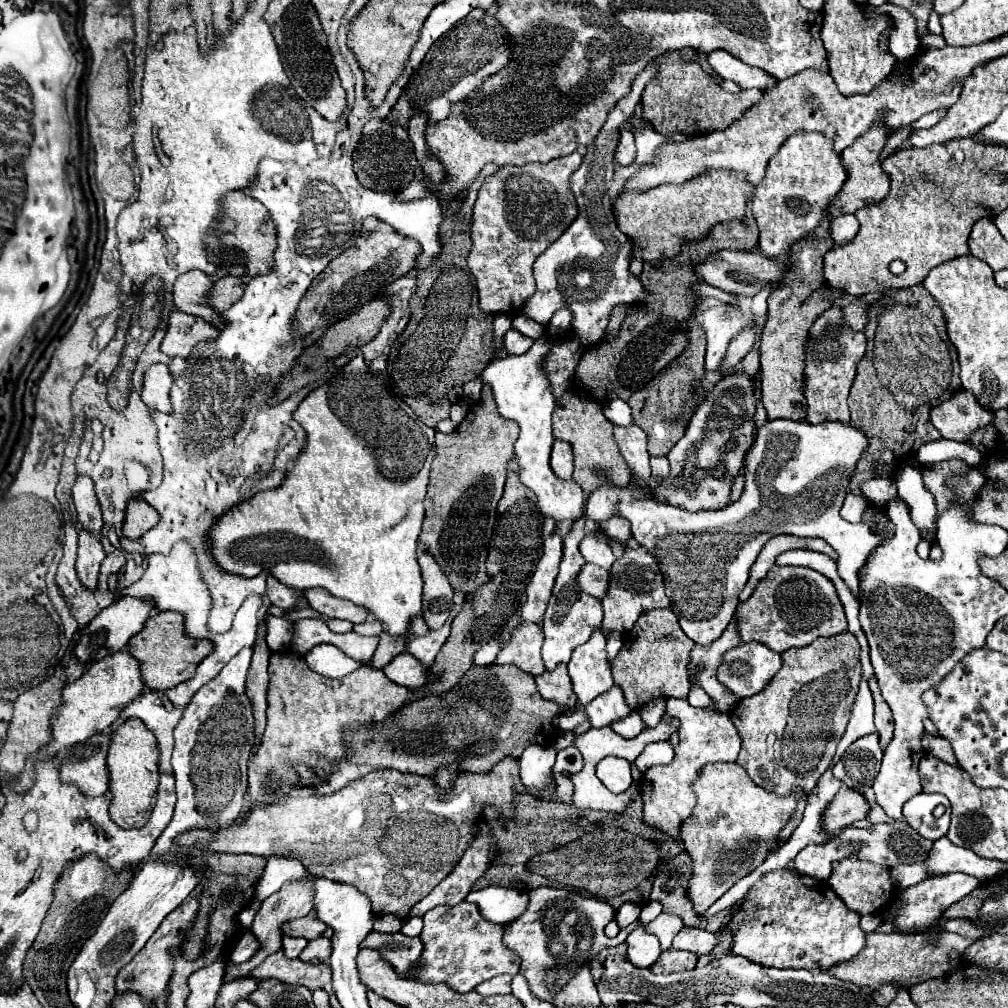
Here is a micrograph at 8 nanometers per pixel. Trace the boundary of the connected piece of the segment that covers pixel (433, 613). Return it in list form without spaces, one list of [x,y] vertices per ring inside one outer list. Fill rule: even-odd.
[[[418,552],[418,564],[424,578],[422,590],[422,618],[430,630],[438,630],[452,610],[452,586],[434,558],[426,552]]]

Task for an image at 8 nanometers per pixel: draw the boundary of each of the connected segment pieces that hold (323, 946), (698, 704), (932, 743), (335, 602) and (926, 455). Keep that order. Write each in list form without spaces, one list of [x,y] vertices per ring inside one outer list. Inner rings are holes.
[[[320,936],[320,938],[316,938],[316,940],[310,940],[308,946],[302,950],[302,954],[300,954],[298,958],[304,960],[304,962],[312,962],[312,960],[316,960],[316,958],[320,958],[320,960],[328,960],[330,952],[332,952],[330,940]]]
[[[694,666],[690,670],[690,692],[688,692],[688,704],[694,708],[708,708],[710,710],[710,696],[696,684],[696,674],[700,672],[700,666]]]
[[[924,732],[924,750],[934,754],[936,758],[948,762],[948,764],[956,764],[954,752],[950,750],[950,744],[946,740],[942,740],[940,736],[932,736],[928,732]]]
[[[306,590],[306,600],[308,600],[308,606],[312,610],[316,610],[316,612],[328,616],[328,618],[348,620],[352,624],[364,622],[366,616],[370,614],[362,606],[356,606],[348,600],[342,600],[342,598],[328,594],[328,590]]]
[[[940,438],[940,440],[926,442],[918,450],[918,460],[922,464],[936,464],[936,462],[950,460],[950,458],[962,458],[968,466],[978,466],[982,462],[982,454],[966,442],[954,442],[954,440]]]

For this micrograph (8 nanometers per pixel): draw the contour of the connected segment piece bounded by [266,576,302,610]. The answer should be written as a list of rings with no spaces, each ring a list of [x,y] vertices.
[[[268,576],[268,582],[266,582],[266,596],[270,600],[270,604],[282,608],[282,610],[290,610],[298,600],[302,600],[302,594],[280,584],[276,578]]]

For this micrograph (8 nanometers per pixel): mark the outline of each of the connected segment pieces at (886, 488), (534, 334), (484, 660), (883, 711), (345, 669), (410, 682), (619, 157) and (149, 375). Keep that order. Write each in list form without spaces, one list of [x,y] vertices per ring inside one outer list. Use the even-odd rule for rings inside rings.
[[[880,478],[880,480],[872,480],[872,482],[864,482],[864,486],[860,486],[860,492],[874,506],[884,506],[892,498],[896,498],[896,482],[892,478]]]
[[[526,316],[515,318],[512,322],[512,328],[518,330],[520,334],[532,338],[532,340],[538,340],[538,338],[544,334],[544,328],[542,328],[538,322],[534,322],[534,320],[526,318]]]
[[[488,642],[476,652],[476,658],[472,662],[476,666],[490,666],[490,664],[494,664],[498,652],[500,652],[500,642]]]
[[[872,676],[868,680],[870,692],[874,696],[874,706],[876,706],[876,714],[874,714],[874,724],[876,724],[876,732],[880,734],[880,746],[888,746],[888,742],[892,740],[892,732],[894,732],[894,722],[892,722],[892,712],[888,710],[888,704],[884,702],[880,688],[876,684],[876,678]]]
[[[318,644],[314,646],[306,656],[304,660],[308,662],[308,666],[322,674],[322,676],[328,676],[328,678],[342,678],[362,666],[370,666],[372,660],[368,662],[358,662],[358,660],[352,660],[350,656],[346,656],[340,648],[332,646],[332,644]]]
[[[408,652],[394,656],[382,672],[388,676],[388,680],[406,686],[408,690],[416,690],[428,682],[428,670]]]
[[[624,126],[620,130],[620,142],[618,142],[618,148],[616,148],[616,162],[620,166],[628,166],[634,162],[636,158],[636,146],[634,146],[634,134],[630,132],[628,126]]]
[[[152,364],[144,372],[144,382],[140,390],[142,402],[158,412],[172,412],[170,400],[168,400],[168,390],[172,386],[172,374],[166,364]]]

